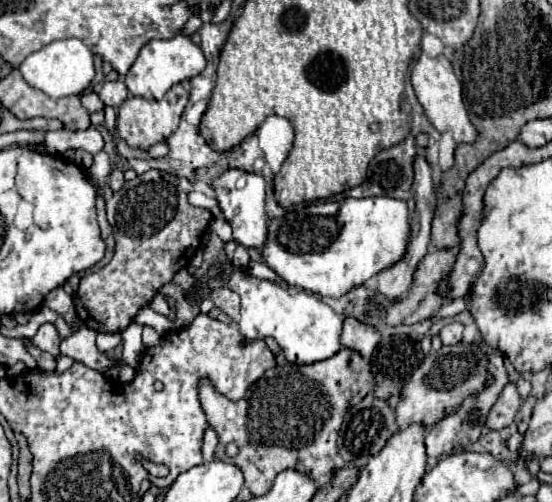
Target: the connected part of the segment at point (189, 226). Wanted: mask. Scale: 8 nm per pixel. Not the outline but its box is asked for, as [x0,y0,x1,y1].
[73,170,213,332]

